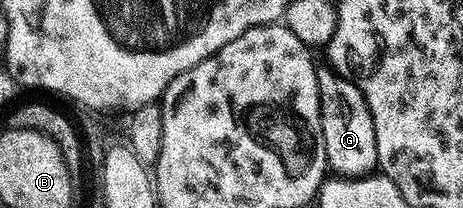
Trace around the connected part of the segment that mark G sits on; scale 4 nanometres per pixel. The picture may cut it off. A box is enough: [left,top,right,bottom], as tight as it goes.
[317,67,378,179]

